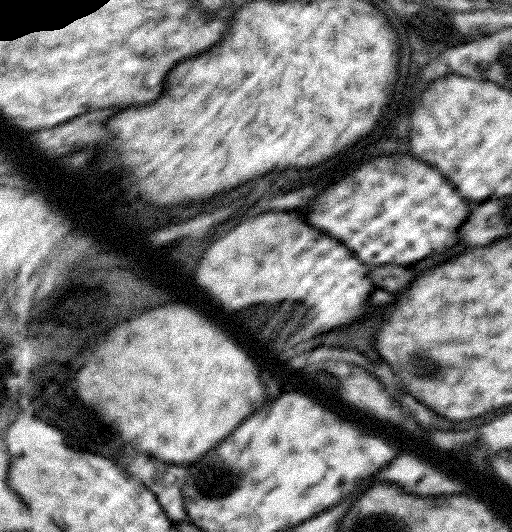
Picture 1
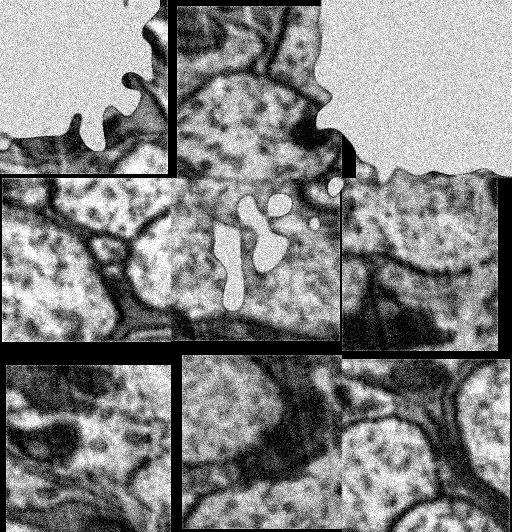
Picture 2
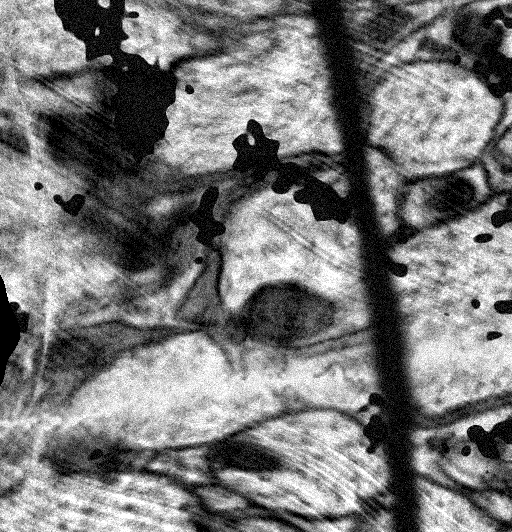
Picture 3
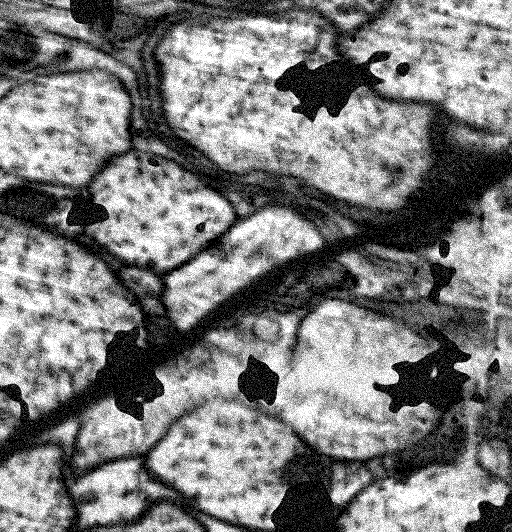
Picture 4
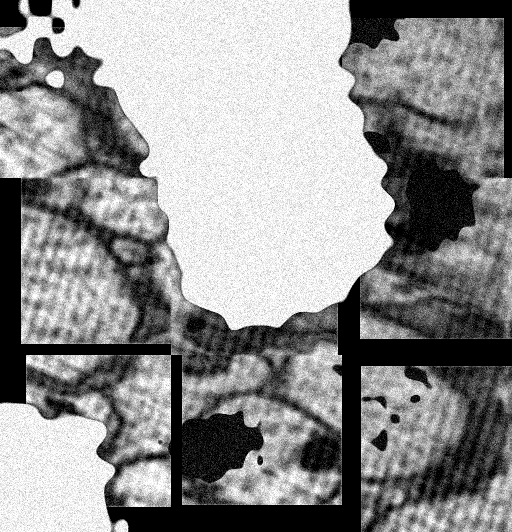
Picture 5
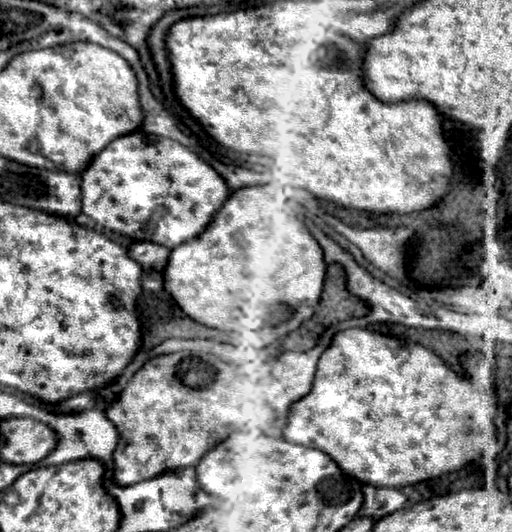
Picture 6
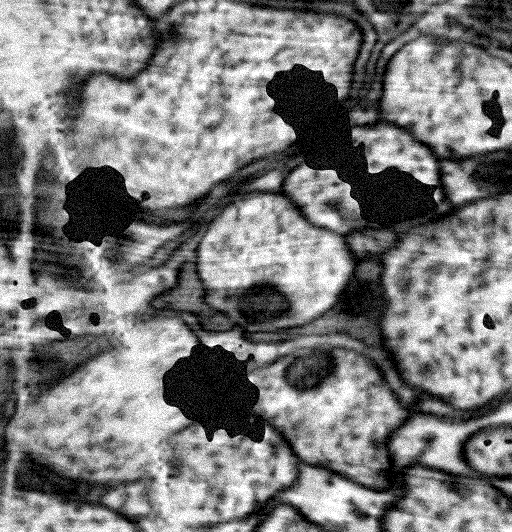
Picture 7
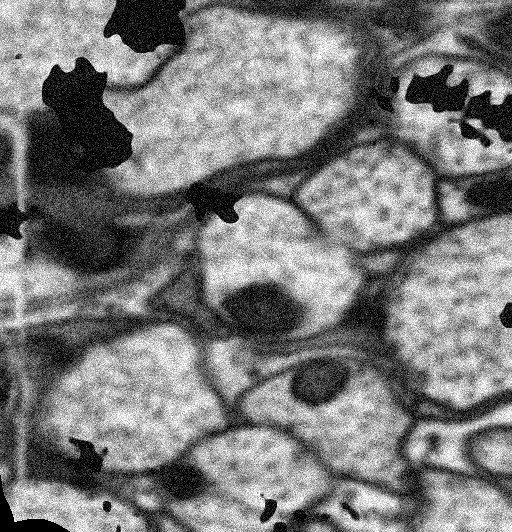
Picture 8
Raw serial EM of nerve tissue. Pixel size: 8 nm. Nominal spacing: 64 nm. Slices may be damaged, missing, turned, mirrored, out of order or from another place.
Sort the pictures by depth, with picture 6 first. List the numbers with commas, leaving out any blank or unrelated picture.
6, 7, 8, 4, 3, 5, 2, 1

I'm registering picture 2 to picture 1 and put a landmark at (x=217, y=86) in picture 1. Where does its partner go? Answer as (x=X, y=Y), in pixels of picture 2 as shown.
(x=297, y=240)

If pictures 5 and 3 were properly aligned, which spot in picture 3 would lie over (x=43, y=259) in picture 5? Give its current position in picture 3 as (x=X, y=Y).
(x=444, y=278)

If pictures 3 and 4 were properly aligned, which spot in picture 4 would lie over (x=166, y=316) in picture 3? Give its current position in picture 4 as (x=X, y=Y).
(x=363, y=287)

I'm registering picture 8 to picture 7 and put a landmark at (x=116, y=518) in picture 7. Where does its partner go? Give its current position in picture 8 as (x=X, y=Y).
(x=125, y=510)

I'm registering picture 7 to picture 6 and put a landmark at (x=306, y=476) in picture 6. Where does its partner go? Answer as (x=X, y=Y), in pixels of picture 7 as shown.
(x=188, y=454)

